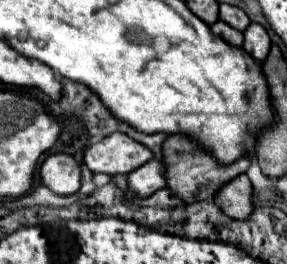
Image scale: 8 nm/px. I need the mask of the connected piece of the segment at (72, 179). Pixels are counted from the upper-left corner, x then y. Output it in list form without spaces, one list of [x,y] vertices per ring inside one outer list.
[[[68,154],[48,156],[40,170],[40,182],[54,194],[74,194],[80,188],[80,164]]]

